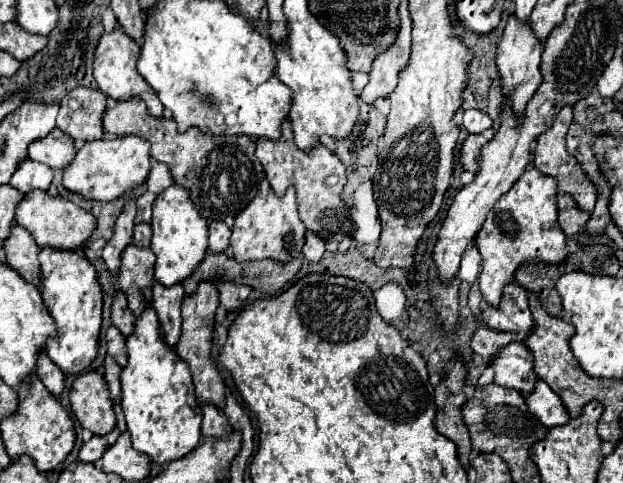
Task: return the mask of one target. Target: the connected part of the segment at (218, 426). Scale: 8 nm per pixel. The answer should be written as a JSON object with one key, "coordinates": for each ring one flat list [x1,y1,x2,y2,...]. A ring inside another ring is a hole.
{"coordinates":[[211,403,203,405,203,425,201,425,201,433,203,437,227,437,233,431,233,427,229,425,225,413,221,409,217,409]]}

